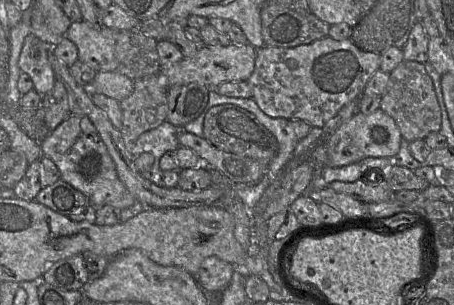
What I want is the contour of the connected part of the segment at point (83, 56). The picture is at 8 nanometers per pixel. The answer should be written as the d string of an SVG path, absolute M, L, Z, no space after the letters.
M83 20L71 23L66 38L76 45L78 61L96 72L115 72L118 68L116 32L107 27L94 28Z

